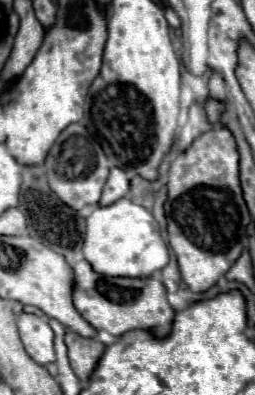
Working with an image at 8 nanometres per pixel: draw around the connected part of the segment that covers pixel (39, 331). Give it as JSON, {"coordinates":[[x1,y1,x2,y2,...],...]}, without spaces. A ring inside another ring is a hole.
{"coordinates":[[20,313,18,331,26,353,38,365,48,365,54,361,54,333,46,321,42,321,36,315]]}

